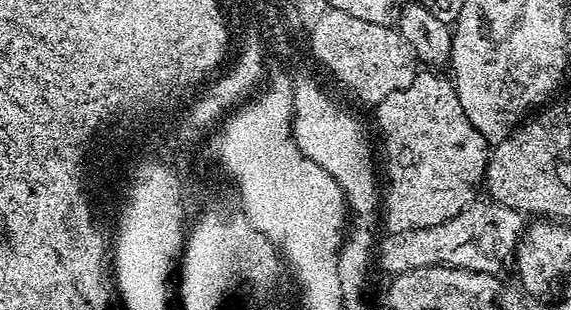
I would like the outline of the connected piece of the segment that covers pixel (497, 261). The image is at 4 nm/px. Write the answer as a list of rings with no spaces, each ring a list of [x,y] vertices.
[[[476,200],[467,206],[457,216],[445,220],[441,224],[433,224],[433,228],[410,229],[408,232],[397,232],[384,235],[377,246],[377,262],[382,268],[394,276],[407,271],[430,266],[452,266],[455,269],[469,269],[473,272],[502,275],[502,270],[509,266],[519,247],[519,240],[525,233],[523,227],[524,215],[513,208],[505,208],[499,202]]]

